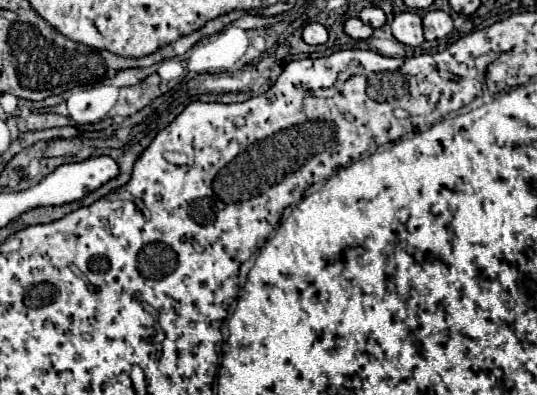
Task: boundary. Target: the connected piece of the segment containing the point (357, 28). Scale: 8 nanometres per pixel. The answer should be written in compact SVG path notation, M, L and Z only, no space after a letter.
M350 18L344 24L344 30L348 36L352 36L354 40L368 40L372 36L372 28L366 26L364 22L360 22L360 18Z

